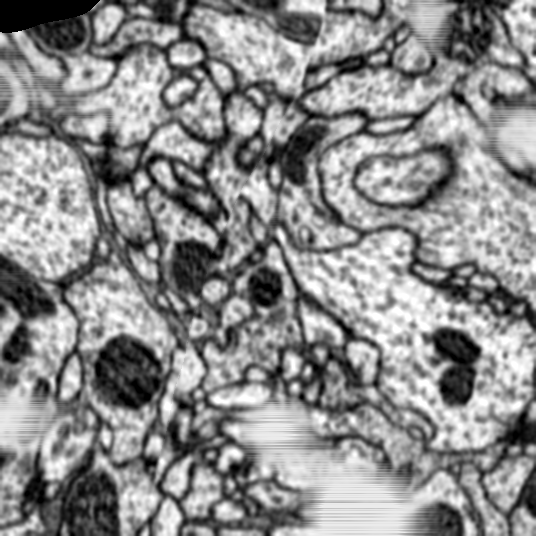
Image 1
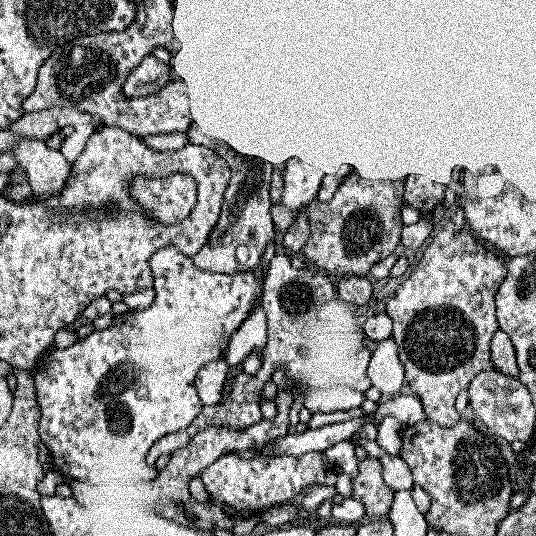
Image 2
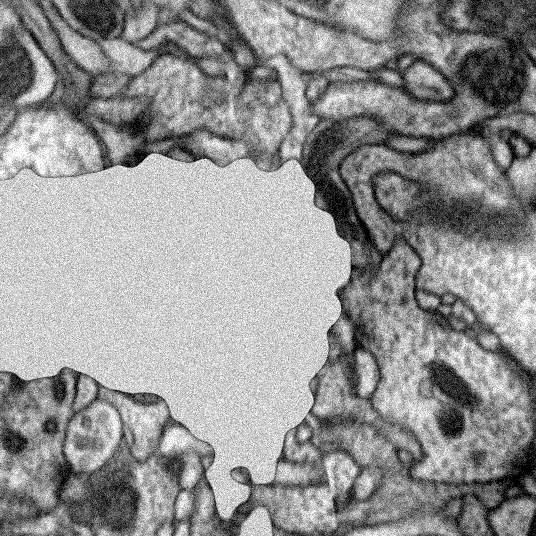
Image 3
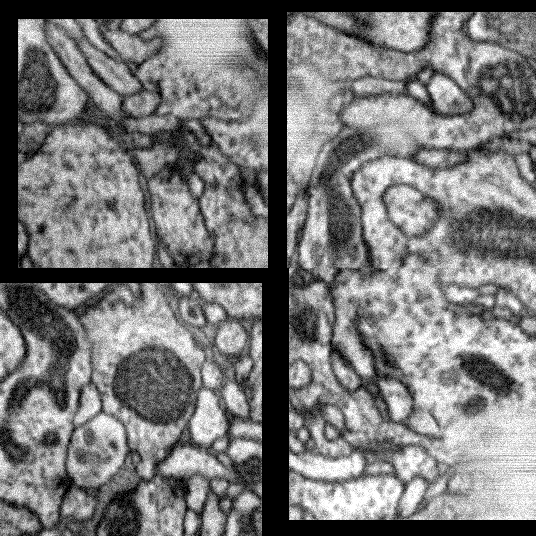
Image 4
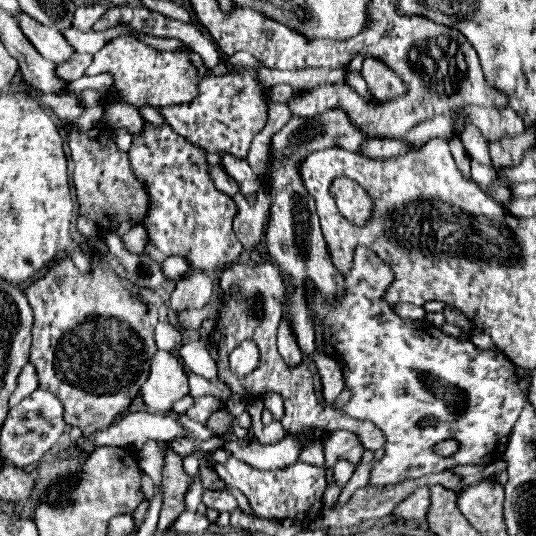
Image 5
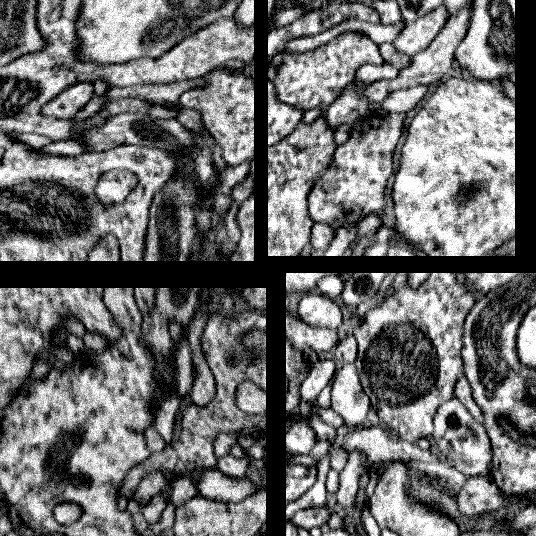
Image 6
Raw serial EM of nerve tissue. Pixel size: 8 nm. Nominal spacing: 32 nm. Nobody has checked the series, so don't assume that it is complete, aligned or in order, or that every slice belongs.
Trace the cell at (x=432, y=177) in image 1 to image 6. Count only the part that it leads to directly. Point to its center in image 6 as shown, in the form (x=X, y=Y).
(x=113, y=187)

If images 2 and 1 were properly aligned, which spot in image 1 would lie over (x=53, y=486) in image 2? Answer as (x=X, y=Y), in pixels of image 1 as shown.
(x=523, y=448)

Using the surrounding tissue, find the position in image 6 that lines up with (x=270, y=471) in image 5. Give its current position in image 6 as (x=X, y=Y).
(x=232, y=502)

